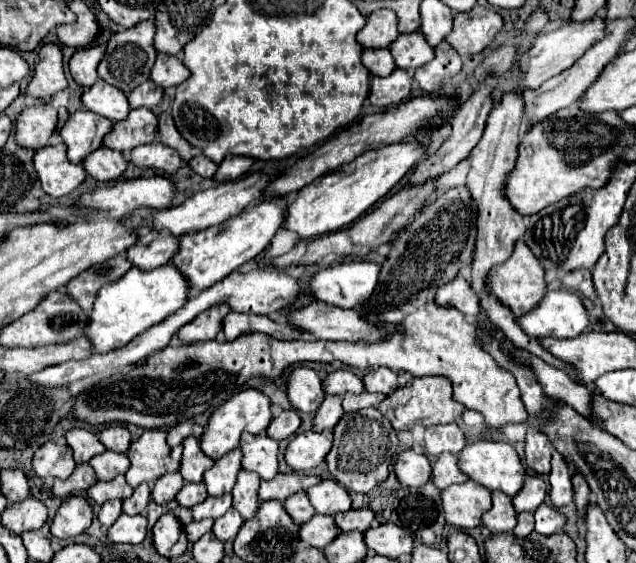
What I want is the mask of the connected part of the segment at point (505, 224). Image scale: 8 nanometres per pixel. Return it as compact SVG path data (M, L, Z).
M506 96L506 100L502 100L502 104L498 104L498 108L492 108L488 122L486 122L486 130L482 134L482 140L478 142L478 146L472 150L472 154L468 158L470 160L468 188L478 204L478 238L476 238L476 252L474 252L474 264L472 264L472 278L474 278L472 288L474 288L474 294L480 298L480 308L486 314L490 314L490 320L494 320L494 324L498 324L498 328L502 328L502 332L506 332L506 338L510 342L518 344L518 348L526 348L534 356L540 356L544 362L554 364L556 368L562 368L564 372L568 372L570 368L566 368L566 364L558 364L558 360L554 360L550 356L550 352L546 352L538 344L538 338L526 336L522 330L518 330L510 308L506 308L504 304L498 304L498 300L494 300L494 296L490 296L486 292L486 272L494 264L506 262L506 258L514 250L514 240L518 240L526 230L520 212L508 202L506 192L504 192L508 176L514 170L516 158L518 158L518 144L522 140L520 122L522 122L522 98L520 96Z

